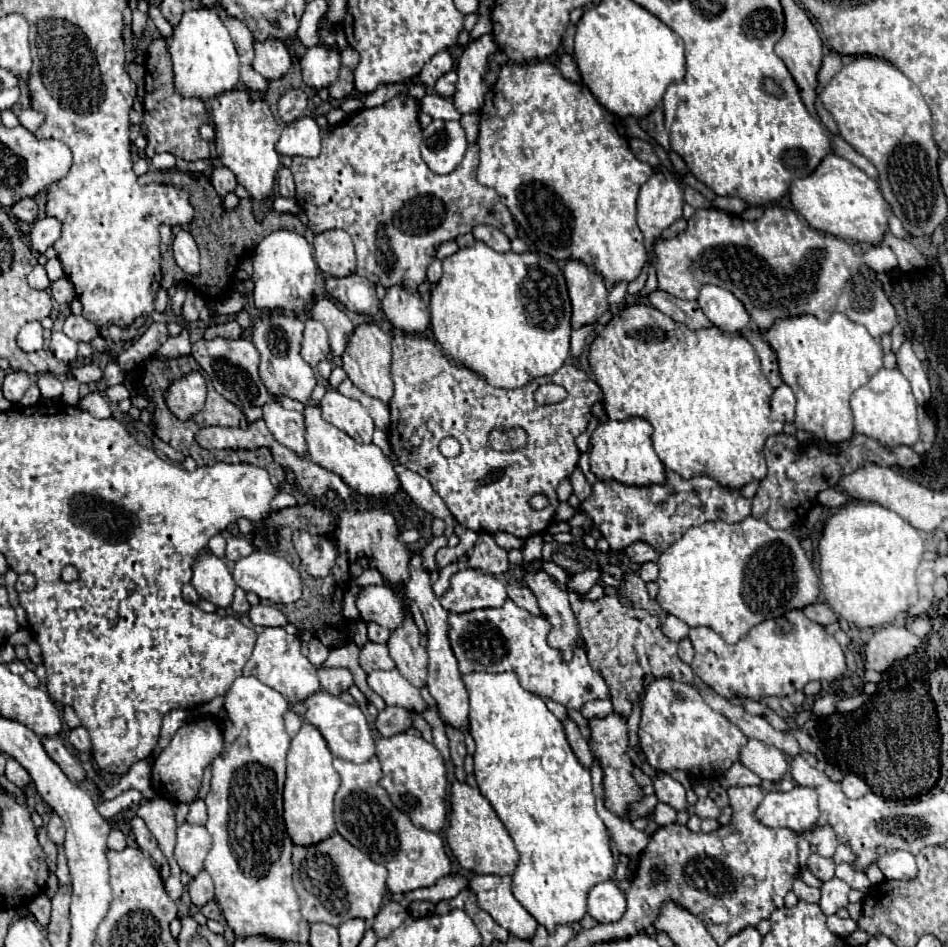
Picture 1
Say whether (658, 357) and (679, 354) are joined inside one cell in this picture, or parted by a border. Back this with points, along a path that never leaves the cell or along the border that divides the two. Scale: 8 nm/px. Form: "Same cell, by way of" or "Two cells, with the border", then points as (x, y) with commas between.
Same cell, by way of (668, 354)

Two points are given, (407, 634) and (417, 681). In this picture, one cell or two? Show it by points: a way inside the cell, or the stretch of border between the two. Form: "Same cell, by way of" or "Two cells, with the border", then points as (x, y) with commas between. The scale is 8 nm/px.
Same cell, by way of (404, 645)

